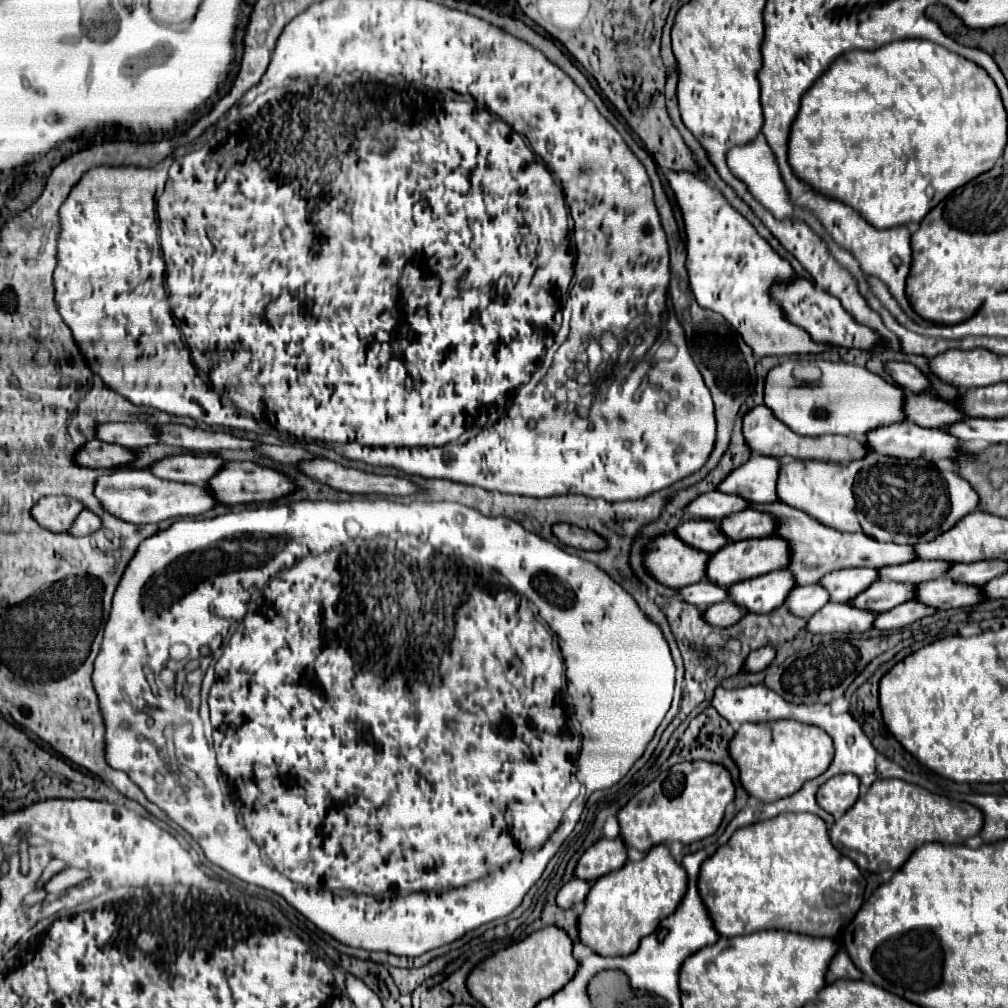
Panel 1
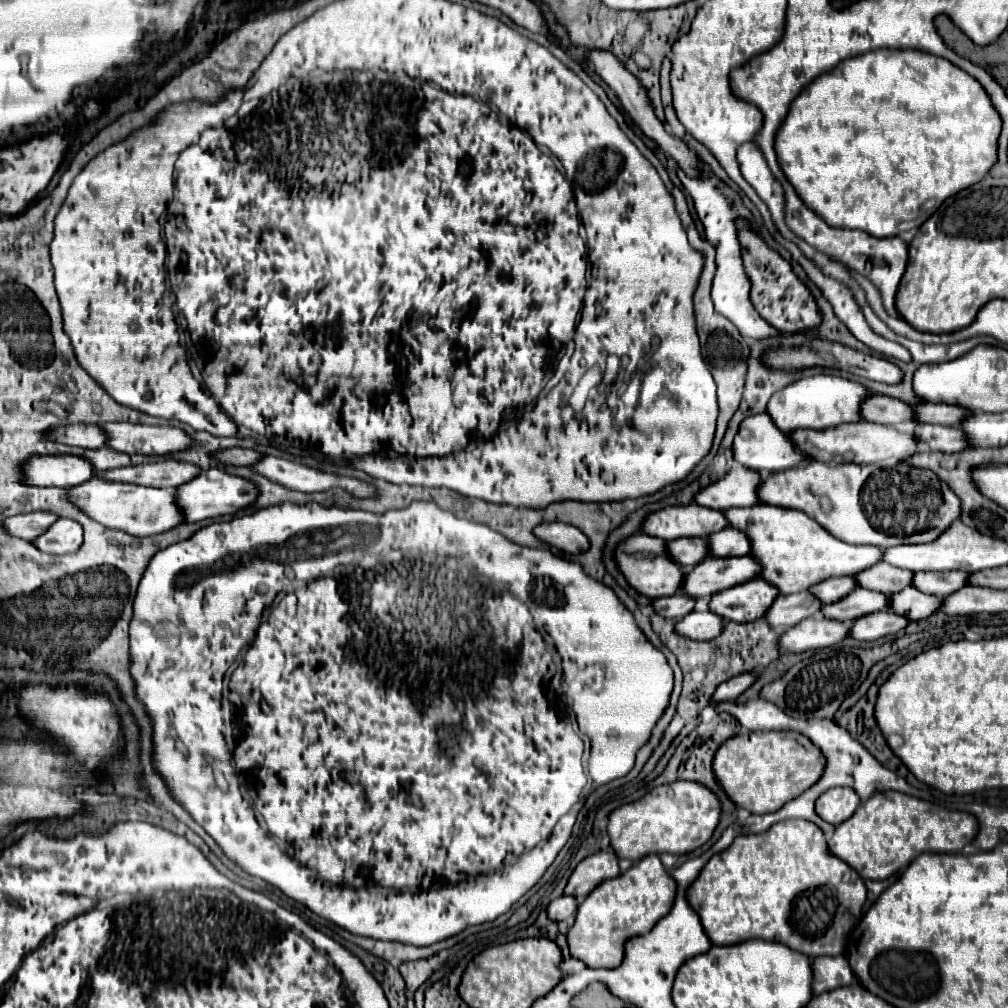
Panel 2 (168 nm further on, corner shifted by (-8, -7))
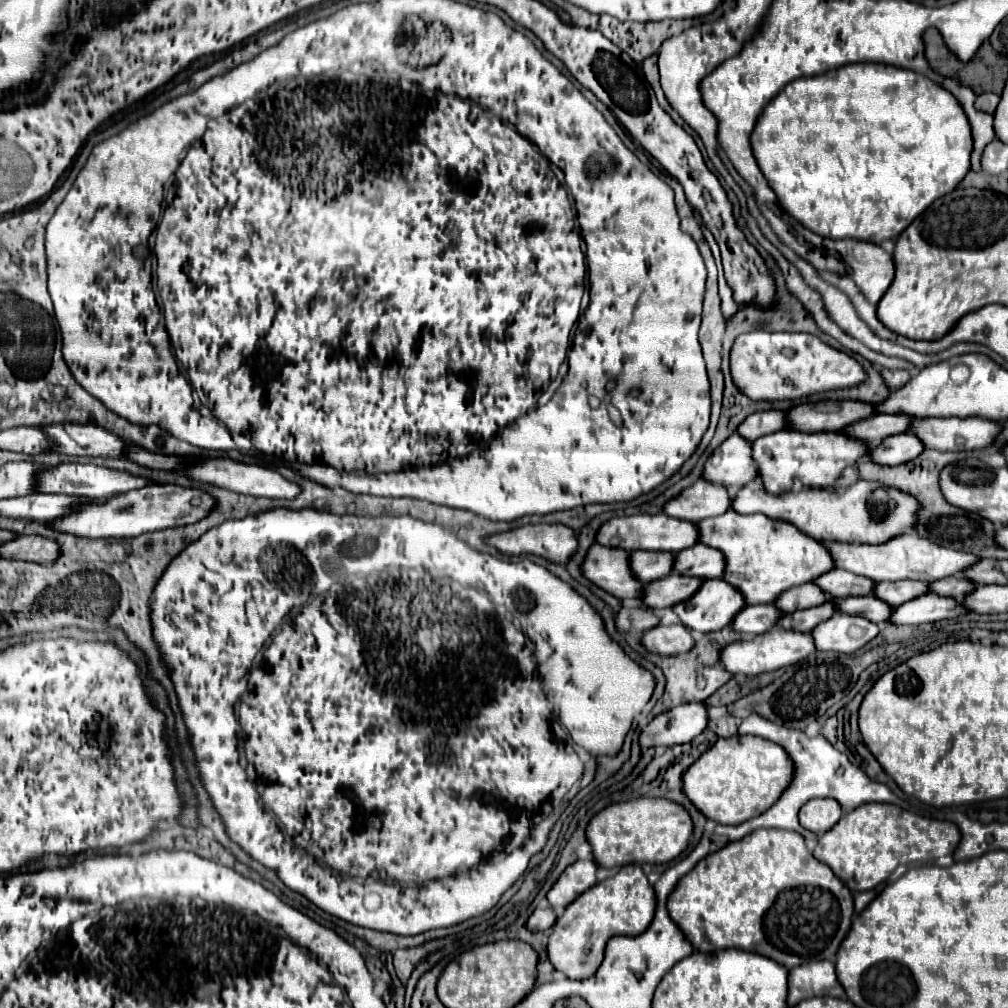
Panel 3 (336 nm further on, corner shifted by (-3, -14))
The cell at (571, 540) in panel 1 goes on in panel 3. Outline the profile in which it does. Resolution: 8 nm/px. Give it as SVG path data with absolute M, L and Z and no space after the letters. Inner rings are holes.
M538 523L498 533L486 539L486 543L508 555L538 555L552 563L566 565L578 549L578 535L560 523Z

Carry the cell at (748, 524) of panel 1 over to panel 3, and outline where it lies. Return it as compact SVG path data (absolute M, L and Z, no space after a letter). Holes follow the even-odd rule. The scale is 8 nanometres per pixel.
M696 543L694 547L688 547L676 555L674 571L690 577L714 579L714 577L722 577L724 563L726 559L720 549L708 547L704 543Z

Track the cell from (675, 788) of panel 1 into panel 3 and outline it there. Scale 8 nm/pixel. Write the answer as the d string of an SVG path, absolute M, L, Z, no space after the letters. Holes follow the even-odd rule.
M632 799L606 807L586 827L586 837L592 845L596 863L597 879L614 875L628 863L668 863L688 849L694 823L690 813L668 799Z

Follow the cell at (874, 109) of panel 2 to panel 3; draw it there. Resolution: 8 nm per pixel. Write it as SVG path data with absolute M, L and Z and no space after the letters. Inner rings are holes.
M850 63L848 67L838 67L812 79L796 79L794 83L788 83L784 91L780 91L780 95L776 95L776 99L772 99L772 103L764 107L752 133L752 149L780 205L788 215L798 219L804 227L830 239L852 237L882 243L886 239L896 239L912 223L912 219L916 219L916 215L924 213L936 199L940 199L940 195L946 195L948 191L956 189L962 183L962 179L970 171L970 155L974 143L972 143L972 127L968 127L968 117L964 115L964 109L960 107L960 103L956 103L956 99L952 99L950 91L944 91L944 87L940 87L932 79L902 67L888 67L886 63Z

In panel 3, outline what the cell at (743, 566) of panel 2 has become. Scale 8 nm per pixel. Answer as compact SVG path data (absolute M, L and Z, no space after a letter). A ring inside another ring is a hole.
M670 573L664 579L646 585L644 603L652 609L674 607L676 603L682 603L682 599L690 599L702 587L702 583L704 579Z

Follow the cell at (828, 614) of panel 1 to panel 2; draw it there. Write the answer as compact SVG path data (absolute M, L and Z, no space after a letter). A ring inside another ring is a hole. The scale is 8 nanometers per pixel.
M815 614L801 620L797 626L785 630L783 634L779 634L777 646L779 652L791 652L791 654L807 652L815 648L833 646L843 638L847 638L847 634L849 634L849 626L837 620L829 620L821 614Z

